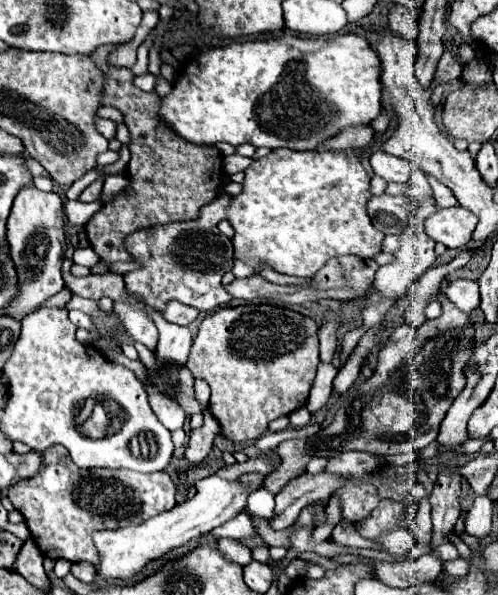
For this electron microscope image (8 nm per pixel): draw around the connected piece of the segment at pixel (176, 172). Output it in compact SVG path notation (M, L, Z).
M99 46L91 58L93 64L105 74L105 84L103 84L103 92L101 92L101 104L103 106L113 106L117 110L121 110L123 114L123 122L127 124L129 132L131 132L131 160L127 166L127 178L131 180L129 186L115 196L113 202L101 206L99 212L93 214L93 218L85 224L87 230L87 238L95 250L95 254L101 258L97 266L91 268L93 274L105 274L113 262L135 262L135 258L129 254L129 250L125 250L125 238L137 230L147 230L153 228L157 224L169 224L169 222L187 222L199 216L199 208L213 202L221 190L223 184L223 158L221 152L213 146L195 146L191 142L185 142L183 138L179 138L169 126L165 126L165 122L161 118L157 118L157 94L155 92L141 92L139 88L135 88L131 84L133 74L127 68L115 68L111 64L107 64L107 54L113 50L115 46Z

